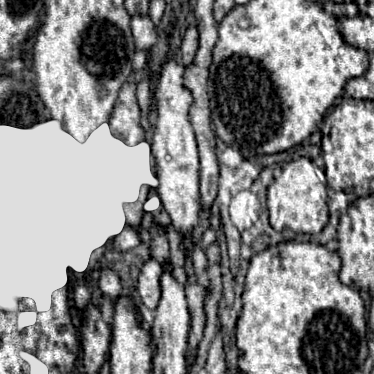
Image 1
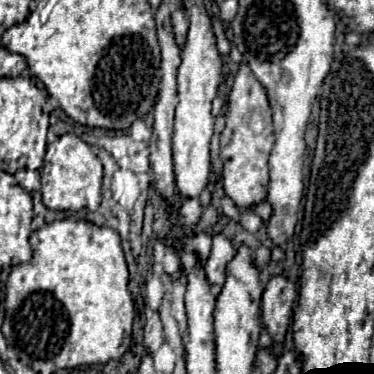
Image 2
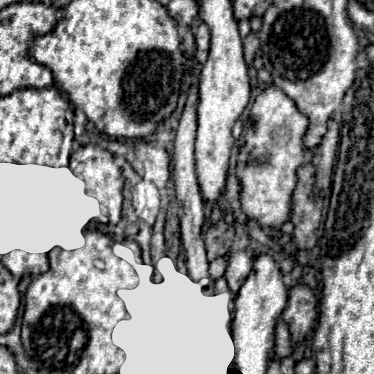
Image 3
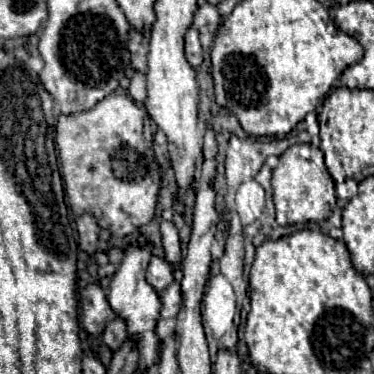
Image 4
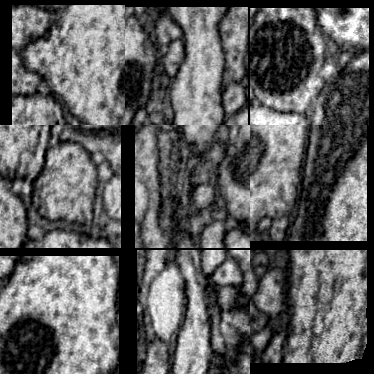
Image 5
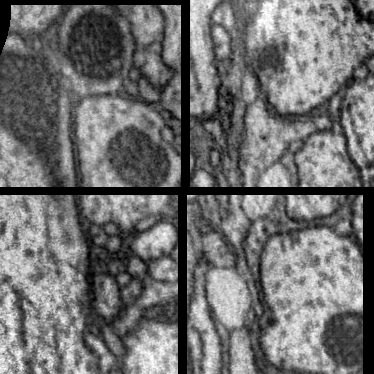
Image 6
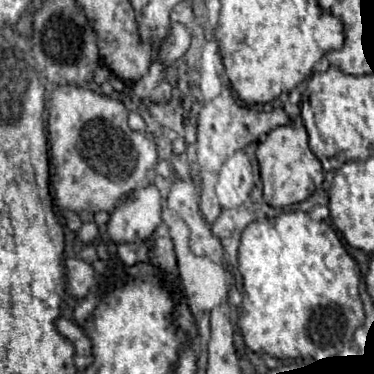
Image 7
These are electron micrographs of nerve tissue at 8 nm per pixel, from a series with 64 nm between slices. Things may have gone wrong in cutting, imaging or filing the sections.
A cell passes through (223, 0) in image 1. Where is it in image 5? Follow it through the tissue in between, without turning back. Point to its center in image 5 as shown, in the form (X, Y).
(165, 31)

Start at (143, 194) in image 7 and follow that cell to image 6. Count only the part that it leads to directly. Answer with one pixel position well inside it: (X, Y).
(159, 242)

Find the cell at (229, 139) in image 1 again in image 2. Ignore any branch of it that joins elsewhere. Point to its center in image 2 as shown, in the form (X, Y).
(93, 43)

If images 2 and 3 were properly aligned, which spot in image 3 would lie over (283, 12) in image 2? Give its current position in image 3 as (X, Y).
(310, 28)

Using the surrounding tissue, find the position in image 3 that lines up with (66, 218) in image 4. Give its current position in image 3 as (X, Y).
(328, 213)

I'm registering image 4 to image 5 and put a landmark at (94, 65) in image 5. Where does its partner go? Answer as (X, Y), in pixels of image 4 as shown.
(290, 61)

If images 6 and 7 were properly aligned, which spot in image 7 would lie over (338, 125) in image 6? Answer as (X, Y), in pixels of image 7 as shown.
(299, 119)

